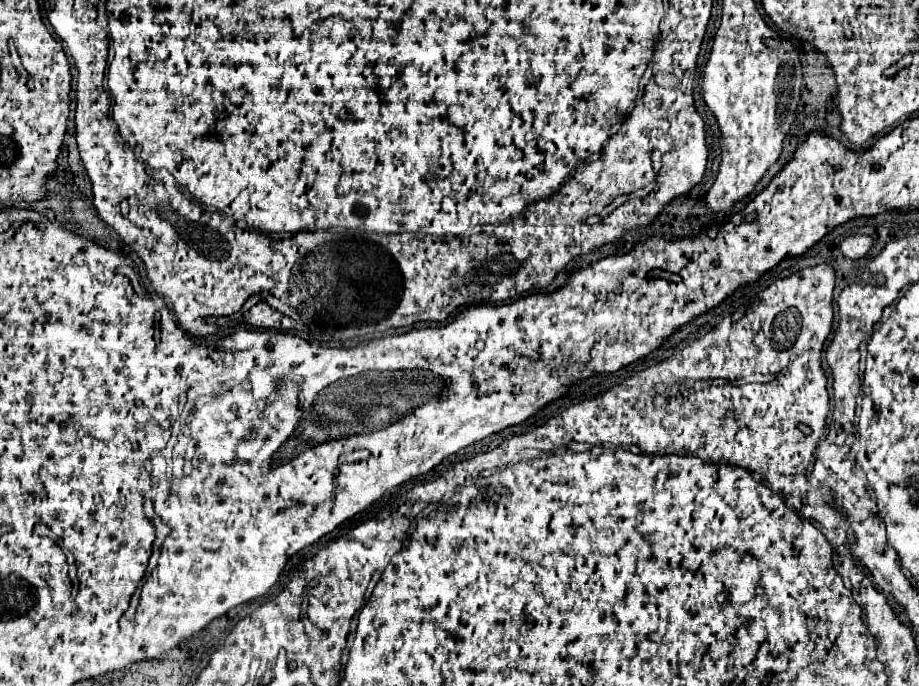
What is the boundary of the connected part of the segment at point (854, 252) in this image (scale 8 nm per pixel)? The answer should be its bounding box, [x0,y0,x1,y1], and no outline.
[840,235,874,259]

